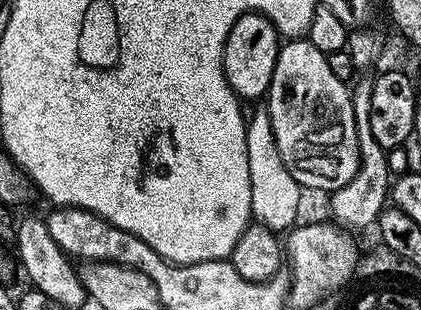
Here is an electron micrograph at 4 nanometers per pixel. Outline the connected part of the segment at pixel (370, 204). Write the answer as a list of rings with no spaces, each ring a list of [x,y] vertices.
[[[369,74],[362,76],[365,77],[361,81],[358,79],[351,88],[353,113],[355,114],[355,126],[357,127],[357,154],[359,157],[357,173],[355,178],[351,178],[351,182],[347,182],[347,186],[343,186],[339,191],[328,197],[329,212],[333,215],[330,216],[332,223],[346,230],[354,230],[353,228],[372,229],[377,223],[377,215],[379,215],[382,208],[386,207],[387,197],[391,192],[388,160],[390,157],[385,149],[381,148],[375,138],[372,137],[370,123],[368,122],[371,114],[374,77]]]

